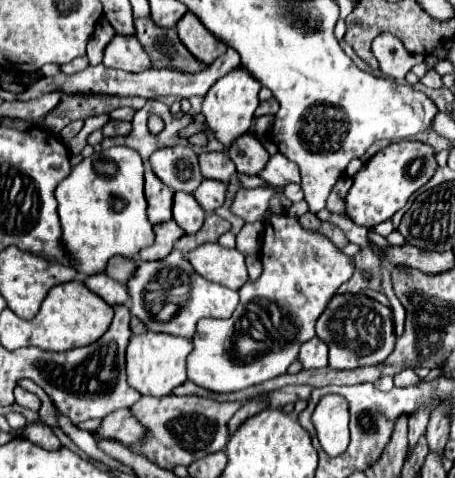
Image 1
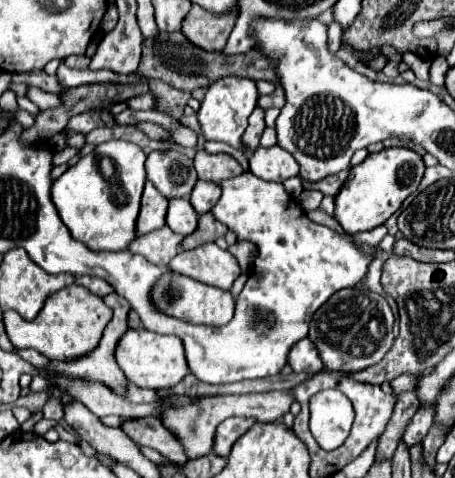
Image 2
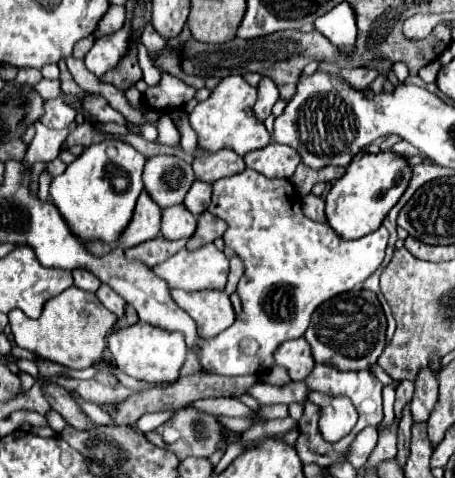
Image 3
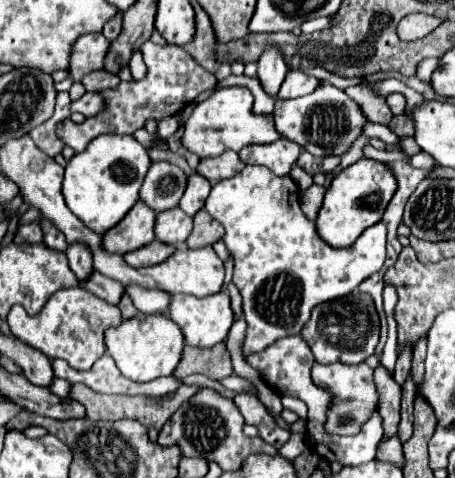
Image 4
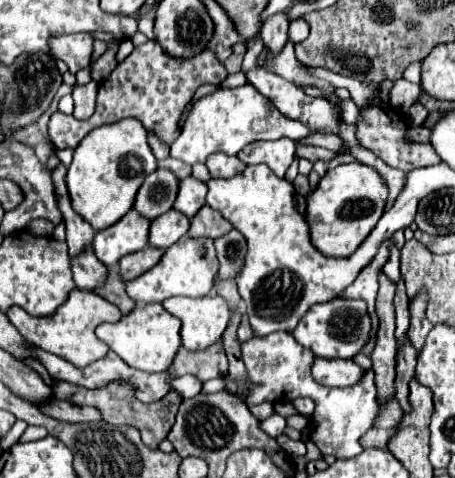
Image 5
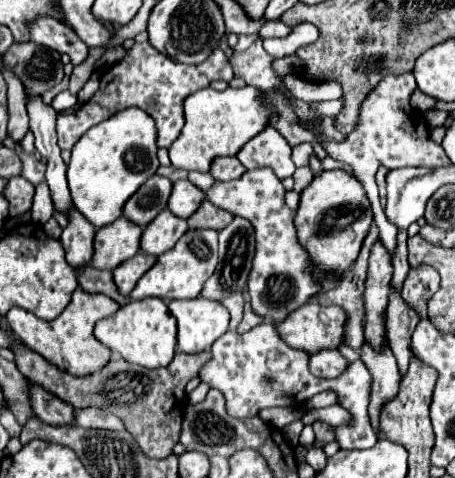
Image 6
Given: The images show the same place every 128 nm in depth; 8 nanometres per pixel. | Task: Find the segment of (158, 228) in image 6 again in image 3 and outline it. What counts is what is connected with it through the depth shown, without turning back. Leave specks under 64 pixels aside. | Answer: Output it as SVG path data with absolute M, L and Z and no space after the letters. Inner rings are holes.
M184 204L162 210L162 236L168 240L188 240L196 230L196 216L184 208Z

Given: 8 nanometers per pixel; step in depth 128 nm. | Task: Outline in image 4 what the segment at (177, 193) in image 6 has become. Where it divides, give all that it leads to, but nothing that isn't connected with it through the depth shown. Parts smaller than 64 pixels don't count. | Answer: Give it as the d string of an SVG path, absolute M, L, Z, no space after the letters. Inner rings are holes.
M192 174L188 178L188 186L186 186L186 192L180 200L180 208L188 214L188 216L194 216L200 208L204 208L204 200L208 198L210 194L210 182L204 180L202 176L198 174Z

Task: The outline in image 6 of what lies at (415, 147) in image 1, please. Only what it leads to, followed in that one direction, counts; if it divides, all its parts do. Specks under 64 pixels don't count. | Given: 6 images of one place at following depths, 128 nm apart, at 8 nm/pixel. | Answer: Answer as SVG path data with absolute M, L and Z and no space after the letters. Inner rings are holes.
M330 170L316 176L302 192L294 224L298 240L308 250L316 272L324 272L324 278L330 278L332 274L330 282L334 282L354 264L372 224L372 206L364 186L354 178L354 174L346 170Z

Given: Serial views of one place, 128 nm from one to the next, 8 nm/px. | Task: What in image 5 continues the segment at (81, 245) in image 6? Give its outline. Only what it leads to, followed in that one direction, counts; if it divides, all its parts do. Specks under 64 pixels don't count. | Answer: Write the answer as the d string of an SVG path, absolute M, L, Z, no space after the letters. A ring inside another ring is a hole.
M88 248L78 258L72 258L72 272L74 282L80 290L96 290L106 284L108 278L108 266L100 264L100 260L94 256L92 248Z

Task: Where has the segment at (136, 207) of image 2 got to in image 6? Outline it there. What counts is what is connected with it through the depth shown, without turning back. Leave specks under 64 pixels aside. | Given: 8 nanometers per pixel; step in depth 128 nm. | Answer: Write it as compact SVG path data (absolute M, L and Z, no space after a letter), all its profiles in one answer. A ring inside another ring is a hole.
M128 108L92 126L72 148L68 184L76 210L98 230L122 216L126 200L158 170L156 126L140 108Z

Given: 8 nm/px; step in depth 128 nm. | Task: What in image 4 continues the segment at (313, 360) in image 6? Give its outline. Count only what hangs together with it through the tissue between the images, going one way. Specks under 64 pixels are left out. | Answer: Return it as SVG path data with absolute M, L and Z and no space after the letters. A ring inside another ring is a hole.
M314 364L312 368L312 380L316 386L324 388L332 396L332 404L328 408L326 416L326 432L328 434L338 434L338 436L352 436L360 432L362 424L372 416L372 412L378 408L378 392L376 384L372 378L374 370L368 364L358 364L358 366L348 366L348 364ZM349 416L348 422L341 422Z

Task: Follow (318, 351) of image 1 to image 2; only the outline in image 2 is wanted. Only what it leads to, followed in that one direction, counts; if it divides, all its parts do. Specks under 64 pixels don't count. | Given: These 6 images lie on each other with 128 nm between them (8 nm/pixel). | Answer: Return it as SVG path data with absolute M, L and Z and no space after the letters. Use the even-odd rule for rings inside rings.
M310 338L300 340L288 356L288 364L292 366L294 372L320 372L324 368L320 354L316 352L316 346L312 344Z

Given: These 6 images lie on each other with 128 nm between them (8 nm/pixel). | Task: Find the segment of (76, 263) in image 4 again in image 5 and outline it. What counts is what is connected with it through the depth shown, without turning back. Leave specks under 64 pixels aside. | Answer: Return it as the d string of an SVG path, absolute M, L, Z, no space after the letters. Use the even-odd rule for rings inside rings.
M60 164L54 172L52 172L52 180L58 192L58 206L60 212L64 216L66 222L66 242L68 242L68 254L70 256L80 256L80 252L84 252L84 248L88 248L92 244L94 238L94 228L88 226L88 222L84 218L80 218L72 206L70 206L70 198L68 198L68 190L66 190L66 168L64 164Z

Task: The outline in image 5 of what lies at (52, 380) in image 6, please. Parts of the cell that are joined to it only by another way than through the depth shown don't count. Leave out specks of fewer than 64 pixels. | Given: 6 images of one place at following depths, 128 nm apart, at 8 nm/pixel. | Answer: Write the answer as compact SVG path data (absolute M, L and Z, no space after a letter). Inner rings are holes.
M216 342L210 348L200 350L200 352L190 352L182 346L176 354L176 360L170 366L170 374L172 376L192 374L192 376L200 378L202 382L216 378L216 376L226 376L228 358L222 348L222 342ZM56 382L54 384L54 396L60 398L60 400L68 400L72 404L88 404L88 406L94 406L100 410L102 414L102 420L108 422L108 424L128 424L128 426L136 426L140 432L142 432L142 440L148 448L158 448L158 444L168 436L172 424L174 424L174 418L176 418L176 412L178 412L178 406L182 402L182 396L178 392L168 392L162 400L158 402L152 402L152 404L144 404L140 400L136 400L134 396L134 390L126 384L108 384L104 388L96 388L96 390L88 390L88 388L80 388L76 384L70 384L70 382Z

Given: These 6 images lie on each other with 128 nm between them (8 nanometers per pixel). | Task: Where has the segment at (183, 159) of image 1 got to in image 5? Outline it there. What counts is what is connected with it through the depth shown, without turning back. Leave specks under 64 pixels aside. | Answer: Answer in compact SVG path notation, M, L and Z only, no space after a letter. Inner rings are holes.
M158 168L140 186L134 208L148 220L154 220L172 208L176 194L178 194L178 178L174 176L174 172L168 168Z

